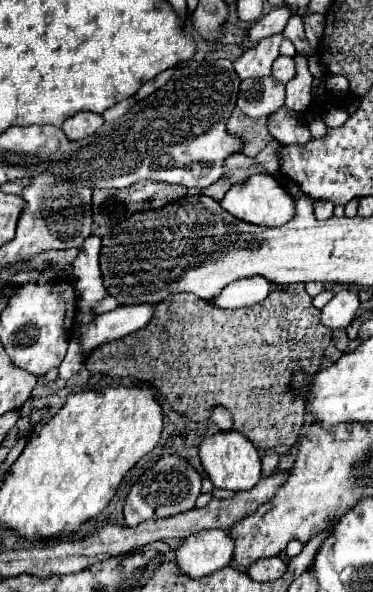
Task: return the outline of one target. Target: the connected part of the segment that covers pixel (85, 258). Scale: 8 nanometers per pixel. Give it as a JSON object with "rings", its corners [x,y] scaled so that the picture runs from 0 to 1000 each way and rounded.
{"rings":[[[244,392],[239,402],[217,412],[217,426],[196,439],[196,470],[201,470],[201,493],[206,493],[206,520],[212,520],[212,544],[233,547],[255,534],[239,530],[244,517],[282,503],[282,483],[265,456],[265,419],[271,402]]]}

